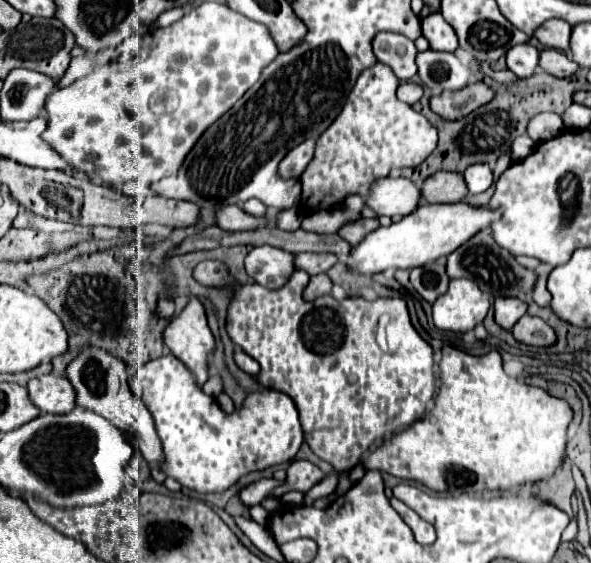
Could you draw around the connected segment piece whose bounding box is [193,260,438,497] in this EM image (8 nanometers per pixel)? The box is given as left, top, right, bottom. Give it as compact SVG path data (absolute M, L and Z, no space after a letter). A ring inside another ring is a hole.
M219 260L199 262L193 268L193 278L207 288L231 288L233 298L227 308L227 334L237 346L259 362L261 370L255 380L261 386L281 390L293 398L305 442L313 454L329 462L339 476L335 496L342 496L353 486L349 472L359 464L371 444L423 416L427 402L434 398L438 379L433 376L433 348L413 328L403 298L377 298L367 302L363 298L335 300L333 296L321 296L313 302L305 302L301 292L305 290L309 276L303 270L297 270L281 290L267 290L259 284L237 284L229 276L227 266ZM383 314L391 318L387 324L389 352L383 352L375 342L377 322Z

